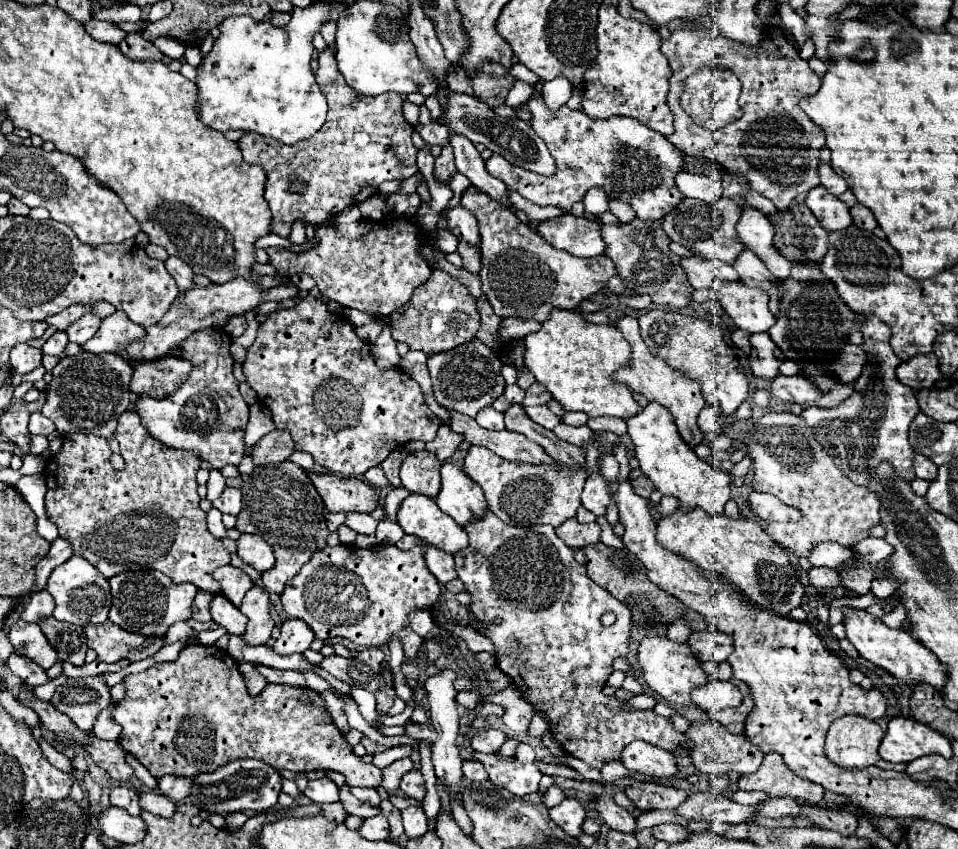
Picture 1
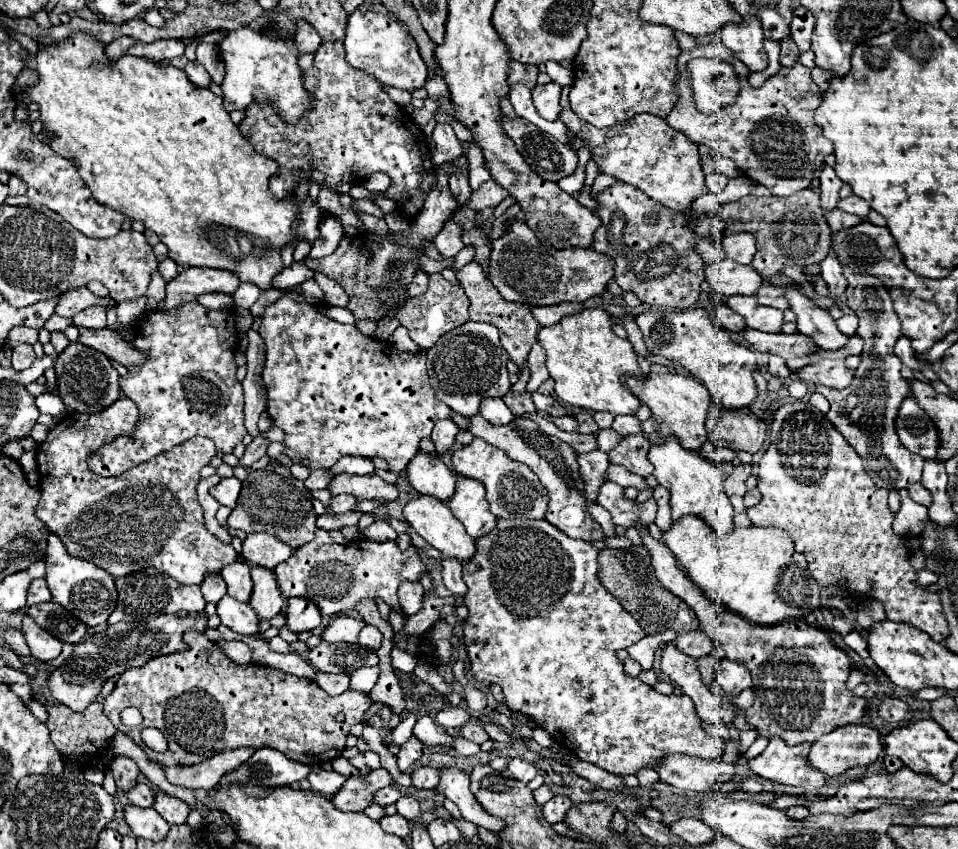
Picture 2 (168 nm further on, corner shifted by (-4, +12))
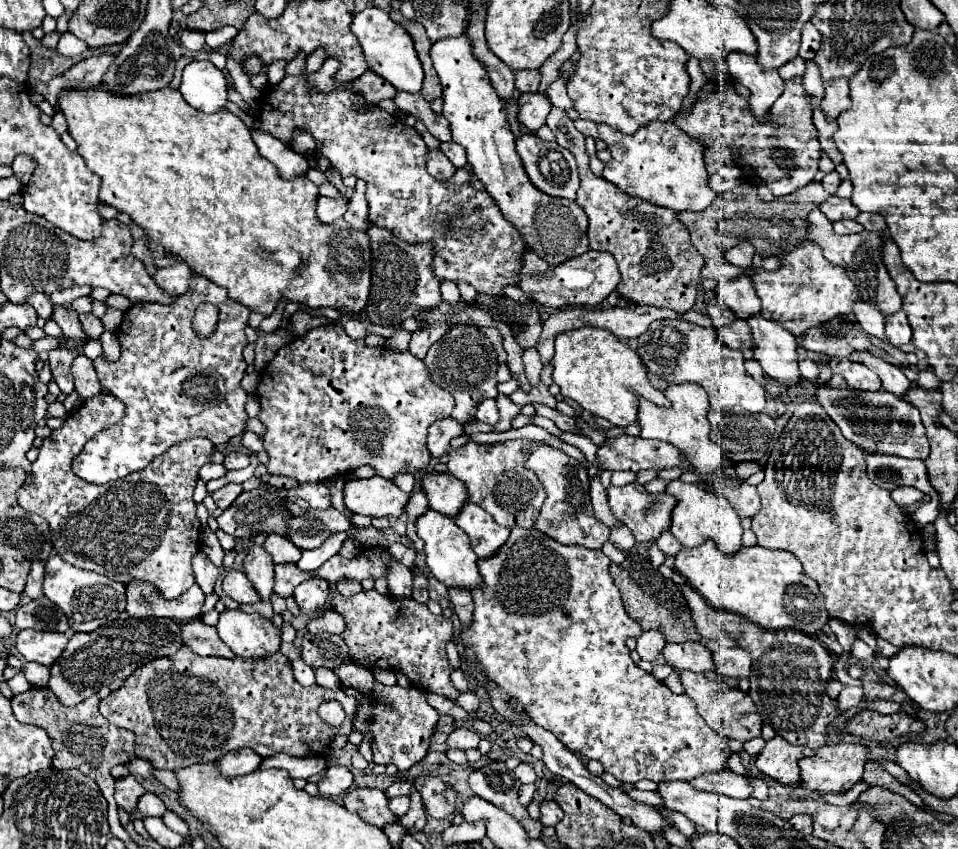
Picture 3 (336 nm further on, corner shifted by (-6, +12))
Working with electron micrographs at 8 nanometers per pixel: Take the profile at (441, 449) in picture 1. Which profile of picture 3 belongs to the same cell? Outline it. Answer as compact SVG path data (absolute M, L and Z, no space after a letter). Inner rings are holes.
M445 418L445 420L439 420L437 424L433 424L427 432L427 450L431 456L443 456L447 450L449 450L449 442L455 438L455 436L461 436L463 434L463 426L453 420L453 418Z

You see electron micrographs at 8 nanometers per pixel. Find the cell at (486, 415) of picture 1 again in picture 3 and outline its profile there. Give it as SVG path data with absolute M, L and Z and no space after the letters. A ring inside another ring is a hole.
M483 400L477 408L477 414L475 418L479 422L485 422L485 424L491 424L495 426L499 422L499 414L497 414L497 406L495 406L495 400Z

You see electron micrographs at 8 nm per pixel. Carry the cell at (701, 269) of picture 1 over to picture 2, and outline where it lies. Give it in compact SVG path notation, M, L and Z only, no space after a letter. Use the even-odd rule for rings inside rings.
M721 260L705 264L705 276L711 282L713 290L731 296L731 294L755 294L763 278L753 266L739 264L735 260Z

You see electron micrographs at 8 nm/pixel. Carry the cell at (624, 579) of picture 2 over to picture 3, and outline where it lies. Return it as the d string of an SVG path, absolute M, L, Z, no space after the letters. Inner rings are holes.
M631 552L627 554L623 564L611 564L609 574L615 580L615 586L621 592L625 610L633 620L641 624L643 630L659 630L667 642L701 642L701 636L695 630L691 610L687 606L687 600L683 598L681 590L665 576L659 574L659 570L649 562L645 554Z

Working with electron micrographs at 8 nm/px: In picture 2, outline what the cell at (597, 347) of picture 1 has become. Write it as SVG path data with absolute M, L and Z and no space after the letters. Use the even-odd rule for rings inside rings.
M601 308L583 310L573 316L565 316L559 324L539 330L539 344L547 352L547 368L555 380L557 396L585 410L605 410L613 414L635 414L639 398L623 384L625 376L641 376L637 354L627 338L619 338L613 332L613 316Z

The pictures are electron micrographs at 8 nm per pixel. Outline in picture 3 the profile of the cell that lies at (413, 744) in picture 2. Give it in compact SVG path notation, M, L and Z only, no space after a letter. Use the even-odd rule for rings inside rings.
M341 664L333 668L333 672L341 690L357 698L357 720L353 720L353 730L369 736L375 764L395 764L403 772L427 756L439 714L425 702L427 694L423 690L415 686L383 686L373 678L369 668L361 668L359 664Z

